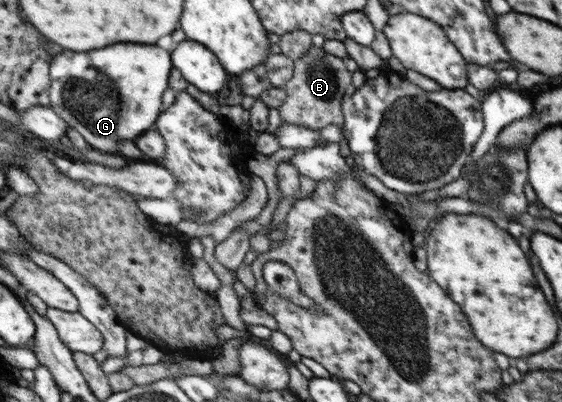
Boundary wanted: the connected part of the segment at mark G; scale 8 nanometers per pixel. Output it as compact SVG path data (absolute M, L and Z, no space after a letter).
M118 43L114 47L104 47L98 51L68 51L53 56L54 71L49 78L54 79L54 91L49 91L54 99L51 107L62 117L69 128L82 134L90 148L103 152L117 153L117 145L124 140L135 140L156 126L156 119L162 113L162 93L168 89L168 75L171 75L172 62L168 51L154 45L138 43Z

